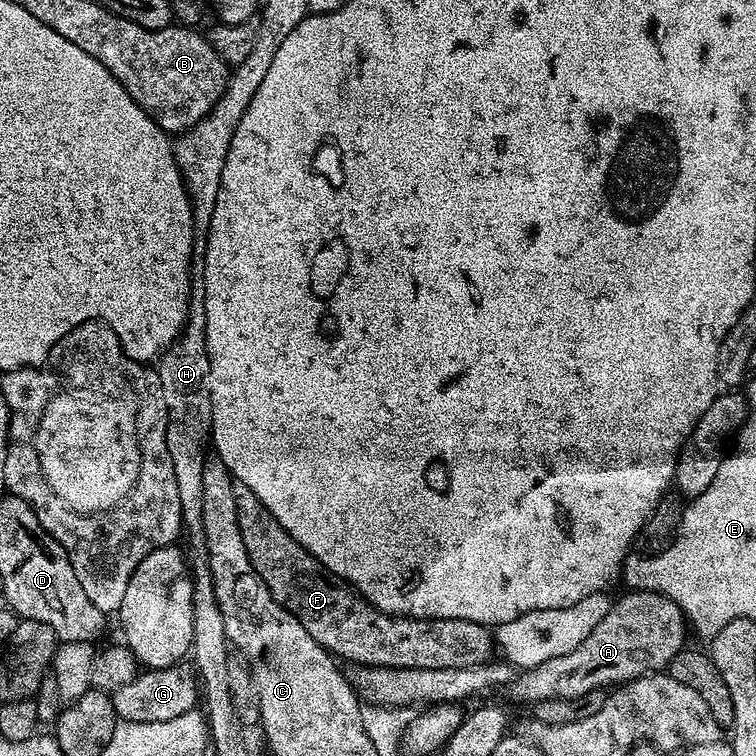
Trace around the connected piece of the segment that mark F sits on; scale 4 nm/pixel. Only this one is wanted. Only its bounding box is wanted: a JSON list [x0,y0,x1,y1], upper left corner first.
[234,482,494,670]

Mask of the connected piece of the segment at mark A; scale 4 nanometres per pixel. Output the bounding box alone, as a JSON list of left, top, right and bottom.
[510,590,690,706]

